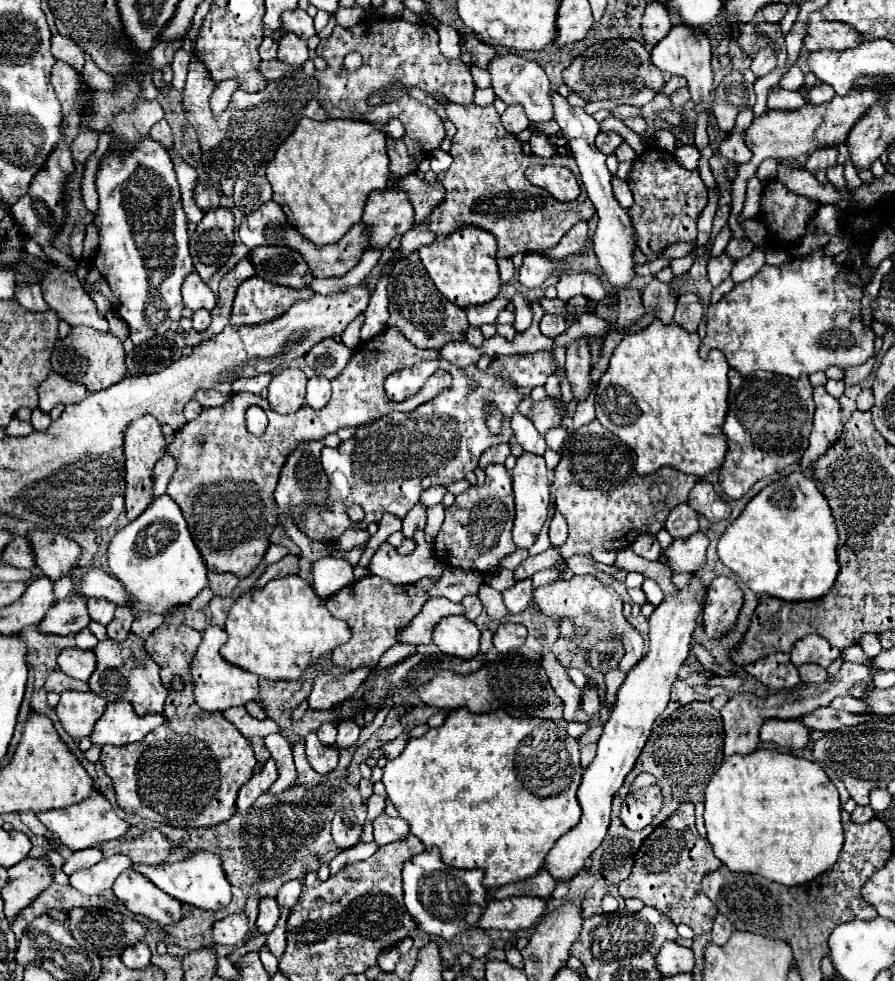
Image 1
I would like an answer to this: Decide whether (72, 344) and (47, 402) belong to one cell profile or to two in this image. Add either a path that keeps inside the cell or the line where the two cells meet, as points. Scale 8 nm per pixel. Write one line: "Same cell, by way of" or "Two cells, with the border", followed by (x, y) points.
Two cells, with the border (53, 371), (56, 372), (56, 374), (59, 374), (60, 376), (65, 376), (68, 380), (71, 380), (72, 382), (83, 384), (88, 389), (89, 393)

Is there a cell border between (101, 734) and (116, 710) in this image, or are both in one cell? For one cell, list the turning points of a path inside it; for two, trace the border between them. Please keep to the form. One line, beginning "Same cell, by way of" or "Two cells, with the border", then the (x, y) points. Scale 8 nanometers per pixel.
Same cell, by way of (117, 724)

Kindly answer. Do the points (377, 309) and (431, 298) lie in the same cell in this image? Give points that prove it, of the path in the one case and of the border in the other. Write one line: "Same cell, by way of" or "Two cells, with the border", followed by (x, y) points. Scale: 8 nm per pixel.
Two cells, with the border (387, 327), (387, 323), (389, 320), (389, 298), (387, 295), (387, 283), (390, 279), (390, 272)

